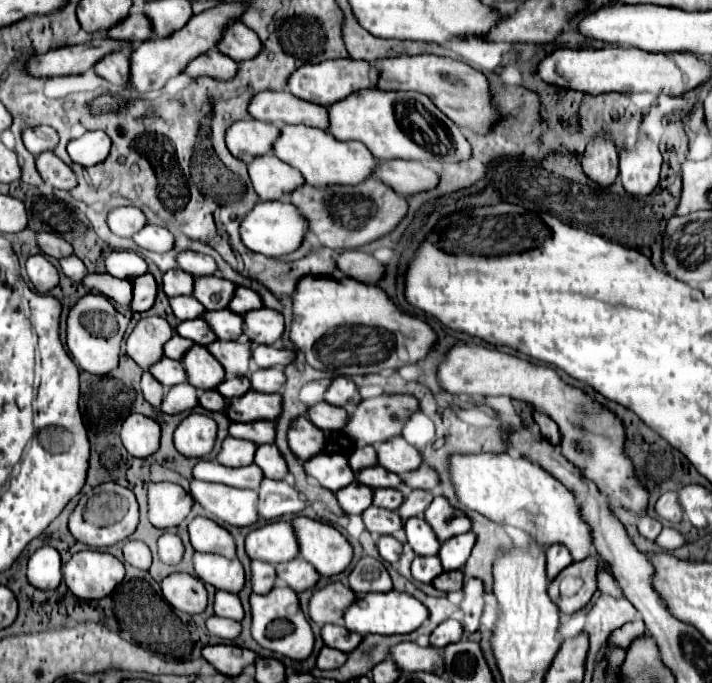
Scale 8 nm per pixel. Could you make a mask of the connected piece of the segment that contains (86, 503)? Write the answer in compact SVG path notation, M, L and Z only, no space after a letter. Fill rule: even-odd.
M117 483L97 485L89 497L79 499L79 503L69 515L71 535L89 547L109 547L127 539L135 531L137 523L139 523L139 507L135 495Z

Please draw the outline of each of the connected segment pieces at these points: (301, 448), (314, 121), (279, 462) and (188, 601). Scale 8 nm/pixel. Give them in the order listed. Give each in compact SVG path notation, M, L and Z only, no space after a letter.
M299 415L291 421L289 431L287 431L287 441L291 451L301 459L307 461L313 455L323 451L325 445L325 435L321 429L317 429L307 417Z
M261 91L257 95L253 95L253 99L249 101L249 117L263 121L263 123L273 123L273 125L311 125L311 127L319 127L325 129L327 127L327 107L297 99L295 95L291 95L289 91Z
M267 443L267 445L257 447L253 463L263 471L263 477L285 479L285 475L287 475L285 459L281 457L281 453L279 453L279 449L277 449L275 443Z
M173 573L161 581L163 597L179 611L201 613L207 605L205 585L187 573Z

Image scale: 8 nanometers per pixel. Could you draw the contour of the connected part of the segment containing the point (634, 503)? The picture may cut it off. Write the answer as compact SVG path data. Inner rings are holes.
M453 345L437 365L437 381L441 389L449 393L507 395L511 399L521 399L537 409L543 409L559 425L559 431L563 435L559 451L571 463L575 463L587 479L595 481L603 495L621 501L623 507L637 513L637 527L641 537L645 537L647 541L655 541L655 537L661 533L661 523L645 515L649 493L633 477L633 465L623 455L625 431L621 421L601 405L593 403L579 389L565 385L555 369L535 367L519 357L499 353L481 345Z

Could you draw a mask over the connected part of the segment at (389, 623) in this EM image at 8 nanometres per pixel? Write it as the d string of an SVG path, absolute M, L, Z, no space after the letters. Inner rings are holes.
M387 591L387 593L367 593L365 597L357 599L355 603L349 605L349 609L343 615L345 621L345 629L359 633L359 635L367 635L367 633L377 633L377 635L397 635L397 633L411 633L417 627L421 627L421 623L427 619L427 609L421 601L417 601L415 597L401 593L401 591Z

